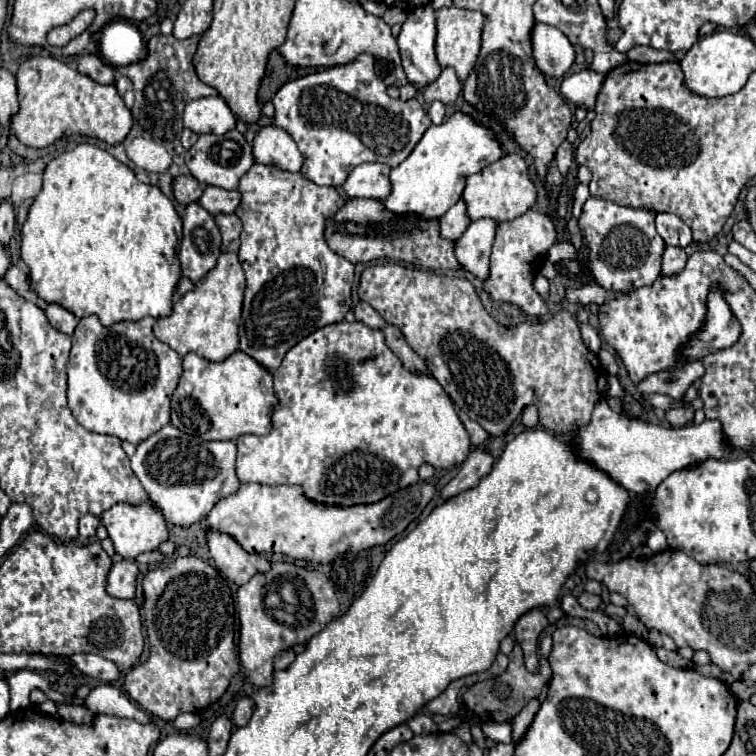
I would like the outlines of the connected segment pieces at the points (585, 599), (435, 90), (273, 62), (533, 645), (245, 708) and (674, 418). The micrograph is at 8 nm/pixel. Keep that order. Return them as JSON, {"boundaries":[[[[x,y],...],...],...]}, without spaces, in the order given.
{"boundaries":[[[[583,592],[583,594],[579,596],[579,604],[581,604],[583,608],[587,608],[587,610],[597,610],[597,608],[601,606],[601,596],[597,596],[597,594],[589,594],[589,592]]],[[[443,68],[439,78],[429,82],[423,88],[423,98],[427,104],[431,104],[435,100],[441,100],[443,104],[451,104],[451,102],[455,102],[459,92],[461,92],[461,82],[455,76],[453,68]]],[[[273,50],[269,54],[269,62],[267,62],[267,72],[265,78],[261,80],[261,88],[259,88],[259,102],[267,102],[273,98],[273,94],[279,90],[279,86],[283,86],[287,80],[297,78],[301,74],[301,70],[285,64],[285,60],[281,58],[281,54],[277,50]]],[[[531,610],[519,618],[515,624],[515,638],[525,652],[525,668],[529,672],[539,672],[539,658],[537,658],[537,640],[543,628],[549,626],[547,616],[541,610]]],[[[241,698],[241,700],[237,702],[235,710],[233,710],[233,724],[239,726],[239,728],[245,726],[245,724],[249,722],[253,710],[255,710],[255,702],[253,702],[253,698]]],[[[675,408],[675,410],[669,410],[667,412],[667,420],[677,428],[677,426],[685,426],[687,420],[691,422],[693,420],[693,410],[689,408]]]]}

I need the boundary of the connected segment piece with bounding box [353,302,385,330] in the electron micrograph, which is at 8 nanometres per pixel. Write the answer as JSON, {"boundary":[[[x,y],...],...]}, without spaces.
{"boundary":[[[359,302],[355,308],[353,308],[353,312],[355,312],[355,318],[357,320],[361,320],[361,322],[365,322],[369,328],[385,328],[385,320],[369,306],[369,304],[365,304],[365,302]]]}

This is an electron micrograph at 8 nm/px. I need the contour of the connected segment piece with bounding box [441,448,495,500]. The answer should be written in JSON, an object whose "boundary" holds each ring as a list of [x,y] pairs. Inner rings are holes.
{"boundary":[[[475,448],[475,450],[469,454],[469,458],[463,462],[459,474],[441,490],[443,500],[453,498],[453,496],[457,496],[459,492],[463,492],[463,490],[467,490],[467,488],[477,486],[477,482],[479,482],[485,474],[491,472],[493,462],[495,462],[495,458],[493,458],[487,450]]]}

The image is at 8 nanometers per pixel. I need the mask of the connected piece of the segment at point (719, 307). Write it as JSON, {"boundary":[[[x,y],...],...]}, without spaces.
{"boundary":[[[713,284],[707,296],[705,322],[679,350],[679,358],[683,364],[701,360],[709,352],[717,352],[733,346],[739,340],[739,336],[741,336],[741,324],[733,316],[725,300],[723,288],[719,284]]]}

